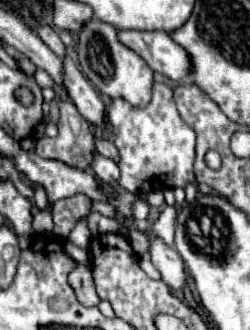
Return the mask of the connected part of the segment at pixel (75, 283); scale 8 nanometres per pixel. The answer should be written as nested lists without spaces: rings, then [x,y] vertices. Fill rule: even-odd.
[[[83,263],[75,265],[75,269],[69,275],[69,285],[73,287],[81,305],[85,305],[85,307],[97,307],[99,305],[101,299],[95,293],[93,275],[91,275],[91,269],[87,265],[83,265]],[[77,277],[81,277],[81,279],[77,279]]]

